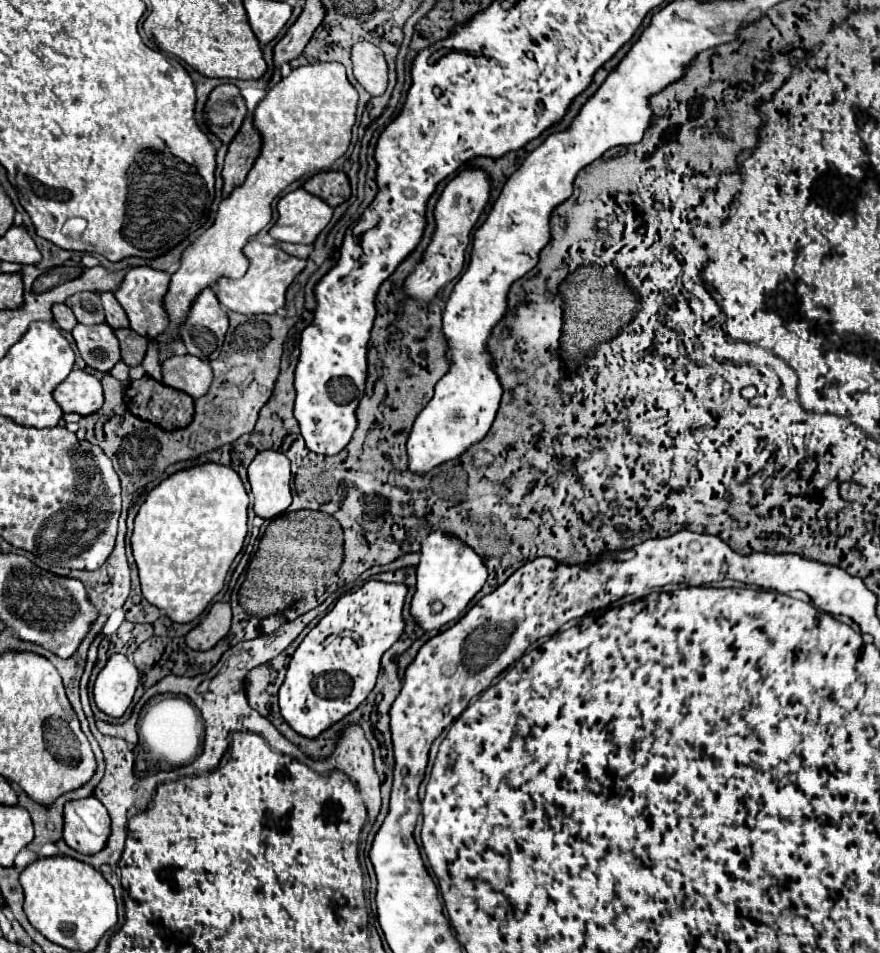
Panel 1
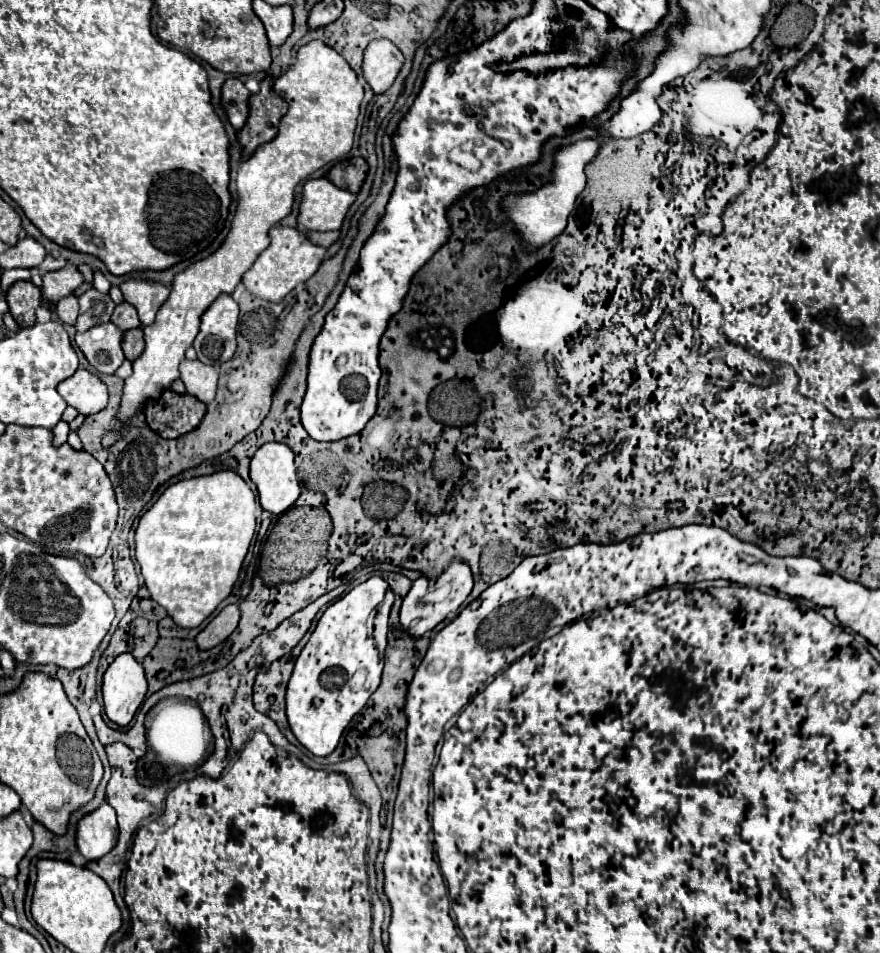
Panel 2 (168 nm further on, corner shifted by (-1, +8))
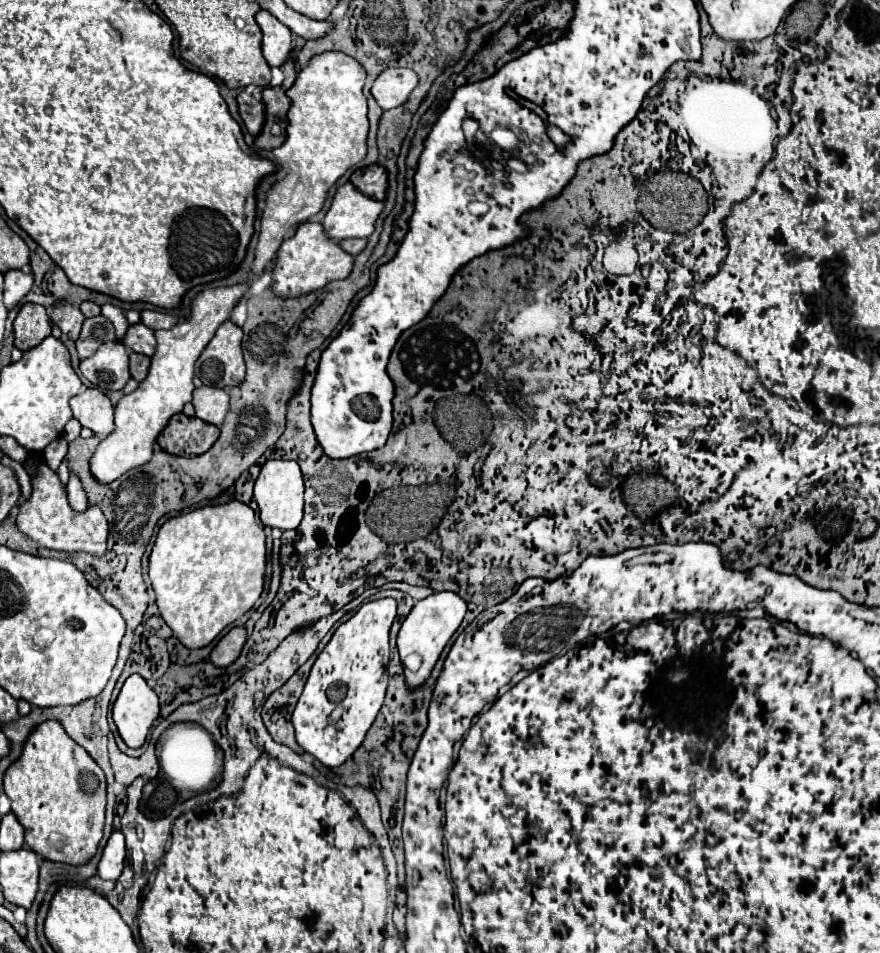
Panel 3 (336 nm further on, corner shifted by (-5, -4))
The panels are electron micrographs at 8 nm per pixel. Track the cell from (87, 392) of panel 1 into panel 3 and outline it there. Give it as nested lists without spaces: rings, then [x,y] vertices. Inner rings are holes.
[[[82,389],[80,395],[70,399],[74,417],[82,427],[92,429],[98,437],[106,437],[114,431],[114,405],[100,389]]]

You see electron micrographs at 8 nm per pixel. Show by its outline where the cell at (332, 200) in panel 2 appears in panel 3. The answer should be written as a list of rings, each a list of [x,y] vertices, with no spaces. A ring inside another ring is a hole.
[[[346,183],[334,195],[334,201],[324,217],[324,229],[336,241],[350,237],[370,237],[382,209],[382,201],[370,199],[362,195],[352,183]]]

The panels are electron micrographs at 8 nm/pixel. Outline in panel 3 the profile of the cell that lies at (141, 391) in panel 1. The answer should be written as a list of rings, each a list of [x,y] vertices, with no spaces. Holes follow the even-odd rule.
[[[180,413],[170,419],[168,427],[158,437],[158,445],[170,455],[198,457],[214,445],[218,435],[218,427]]]

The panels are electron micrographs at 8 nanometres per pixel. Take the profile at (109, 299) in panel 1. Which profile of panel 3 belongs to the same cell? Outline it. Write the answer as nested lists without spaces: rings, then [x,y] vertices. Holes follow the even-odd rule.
[[[138,323],[138,325],[130,325],[126,337],[124,337],[124,345],[136,353],[148,355],[152,357],[156,351],[156,337],[154,331],[148,329],[146,325]]]

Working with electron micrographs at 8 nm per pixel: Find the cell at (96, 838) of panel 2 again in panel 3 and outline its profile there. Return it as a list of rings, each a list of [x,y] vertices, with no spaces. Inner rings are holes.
[[[114,829],[114,833],[110,835],[104,851],[102,851],[102,859],[98,863],[98,875],[102,879],[110,879],[110,881],[118,881],[122,869],[124,869],[124,857],[126,857],[126,849],[124,849],[124,835],[120,831]]]

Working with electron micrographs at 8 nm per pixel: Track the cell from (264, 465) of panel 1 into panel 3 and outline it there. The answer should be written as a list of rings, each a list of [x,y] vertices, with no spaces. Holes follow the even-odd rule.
[[[266,461],[262,465],[260,477],[256,479],[254,485],[254,499],[260,507],[260,521],[268,527],[278,527],[282,531],[286,529],[298,529],[302,521],[302,507],[304,507],[304,483],[302,483],[302,473],[296,461]]]

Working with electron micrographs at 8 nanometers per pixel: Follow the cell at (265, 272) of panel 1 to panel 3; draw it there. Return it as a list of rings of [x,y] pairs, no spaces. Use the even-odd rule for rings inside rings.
[[[306,221],[298,225],[298,231],[292,239],[286,239],[278,249],[278,259],[274,263],[272,275],[272,291],[280,297],[298,297],[316,289],[322,289],[326,283],[336,279],[346,279],[352,273],[354,257],[346,255],[346,251],[332,237],[324,235],[322,223]]]

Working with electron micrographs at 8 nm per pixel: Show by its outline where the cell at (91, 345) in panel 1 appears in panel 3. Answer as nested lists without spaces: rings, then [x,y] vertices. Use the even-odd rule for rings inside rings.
[[[120,341],[104,343],[92,357],[80,363],[82,375],[102,391],[118,391],[128,379],[128,349]]]

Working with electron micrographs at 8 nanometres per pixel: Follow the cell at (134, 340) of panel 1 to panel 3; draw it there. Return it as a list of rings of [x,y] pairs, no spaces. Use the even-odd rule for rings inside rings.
[[[130,353],[130,375],[140,383],[142,379],[146,379],[150,369],[150,357],[140,355],[140,353]]]

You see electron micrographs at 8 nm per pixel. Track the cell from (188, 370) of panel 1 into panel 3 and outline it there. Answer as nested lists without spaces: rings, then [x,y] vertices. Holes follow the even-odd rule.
[[[202,385],[194,389],[192,405],[196,407],[196,417],[208,421],[210,425],[220,427],[228,413],[228,393],[218,387]]]

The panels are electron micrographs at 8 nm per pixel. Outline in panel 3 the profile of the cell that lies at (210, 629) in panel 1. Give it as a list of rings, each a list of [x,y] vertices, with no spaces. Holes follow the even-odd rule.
[[[234,627],[234,629],[230,629],[230,631],[218,641],[218,645],[212,649],[210,661],[212,661],[216,667],[228,667],[230,663],[234,663],[234,661],[240,657],[244,643],[246,643],[246,629],[244,629],[244,627]]]

